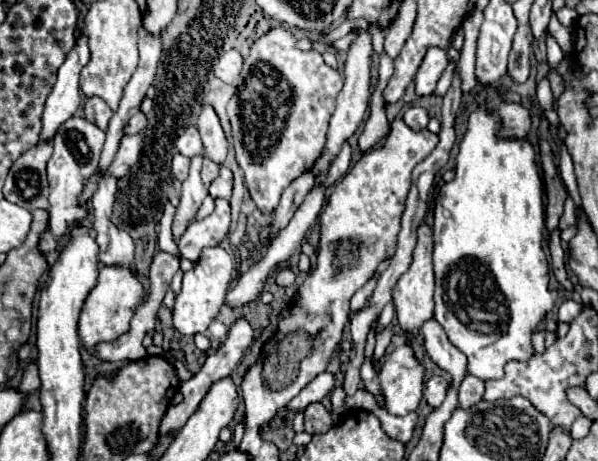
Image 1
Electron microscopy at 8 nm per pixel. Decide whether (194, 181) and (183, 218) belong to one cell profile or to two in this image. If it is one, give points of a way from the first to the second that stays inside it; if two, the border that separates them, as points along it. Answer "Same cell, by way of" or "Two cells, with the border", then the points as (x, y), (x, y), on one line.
Same cell, by way of (187, 195)

